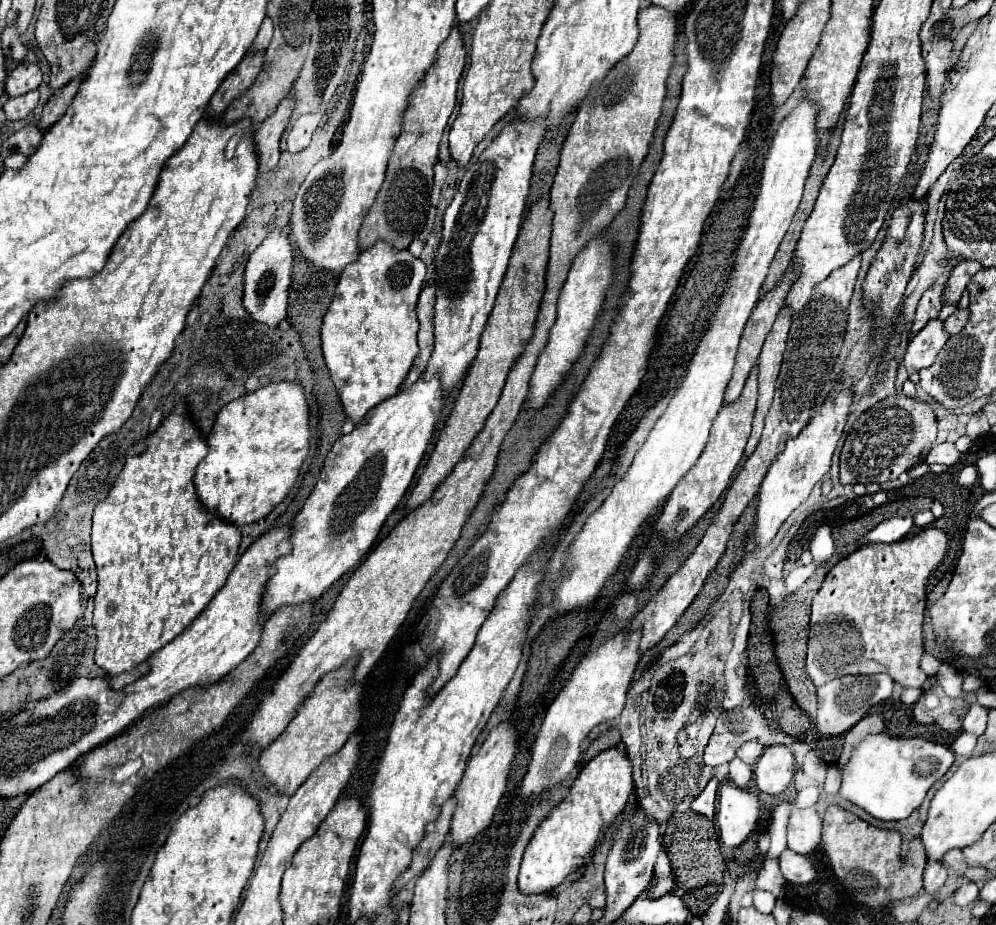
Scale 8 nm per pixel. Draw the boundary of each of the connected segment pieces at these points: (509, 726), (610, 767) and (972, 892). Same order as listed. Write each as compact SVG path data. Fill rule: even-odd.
M506 718L488 734L488 738L480 746L478 754L468 760L464 776L462 776L460 784L456 786L456 792L454 792L456 810L454 810L454 818L452 818L452 826L450 826L450 834L448 834L454 848L460 848L460 846L472 842L492 822L494 810L498 808L500 798L506 790L506 780L508 780L508 772L510 772L514 754L516 754L516 730L514 730L514 722L510 718Z
M610 748L592 758L574 780L568 798L552 810L552 814L538 826L530 846L526 848L518 886L520 892L548 894L560 886L572 872L586 866L594 858L600 838L614 830L628 812L628 798L634 790L632 764L620 748Z
M966 882L962 884L956 894L954 894L954 902L958 906L970 906L972 902L978 900L978 892L980 892L980 886L976 882Z

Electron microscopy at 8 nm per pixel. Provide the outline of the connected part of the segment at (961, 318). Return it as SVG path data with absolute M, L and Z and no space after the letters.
M956 310L954 314L950 314L948 318L946 318L946 322L944 322L944 326L946 326L946 330L950 332L950 334L956 334L956 332L960 332L964 326L966 326L966 322L968 322L968 318L970 318L970 310Z

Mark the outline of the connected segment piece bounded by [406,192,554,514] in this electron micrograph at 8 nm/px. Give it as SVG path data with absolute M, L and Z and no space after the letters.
M544 192L528 210L522 230L518 234L518 240L514 244L514 252L508 264L508 270L504 274L504 280L500 284L500 292L496 296L496 304L490 312L486 330L480 340L480 350L478 356L474 358L468 376L464 380L464 386L454 402L454 408L440 430L438 442L426 462L426 468L416 480L416 486L410 492L408 504L406 504L406 514L414 512L418 506L422 506L428 498L432 498L434 490L444 482L454 466L466 456L466 450L474 442L474 438L480 434L486 418L494 410L502 388L506 384L506 378L516 364L516 360L522 356L526 344L530 342L534 334L534 324L536 316L540 310L540 302L546 290L546 266L548 266L548 248L550 248L550 232L552 232L552 216L554 212L550 210L550 194Z

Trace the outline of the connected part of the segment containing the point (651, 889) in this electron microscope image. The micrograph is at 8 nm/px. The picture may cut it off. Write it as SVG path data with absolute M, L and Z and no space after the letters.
M670 876L654 878L648 886L648 898L662 898L674 890L674 880Z

